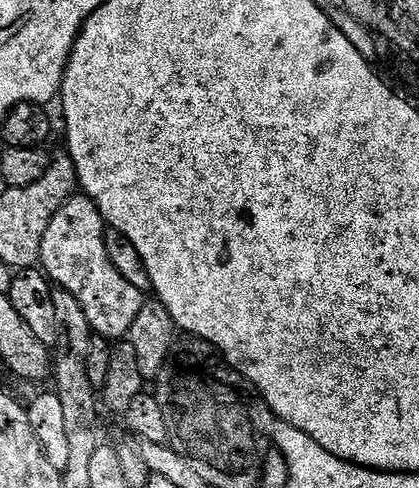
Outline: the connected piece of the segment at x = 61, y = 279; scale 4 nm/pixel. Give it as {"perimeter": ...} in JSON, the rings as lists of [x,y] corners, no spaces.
{"perimeter":[[[76,195],[64,203],[60,211],[56,211],[52,223],[48,223],[48,231],[44,231],[40,268],[57,288],[76,297],[97,336],[117,343],[129,338],[132,323],[136,323],[136,315],[140,315],[148,297],[132,287],[132,283],[128,283],[128,279],[124,279],[124,275],[112,267],[106,246],[107,232],[107,223],[94,200],[85,195]]]}

